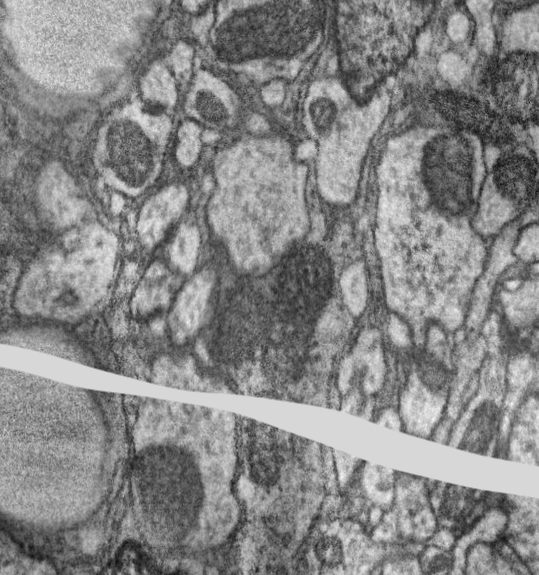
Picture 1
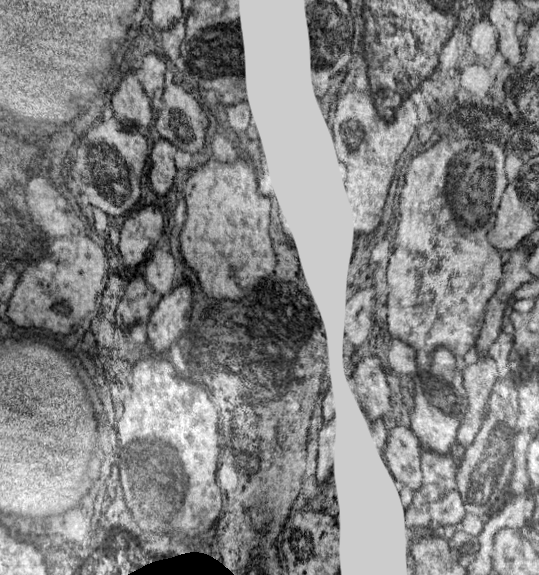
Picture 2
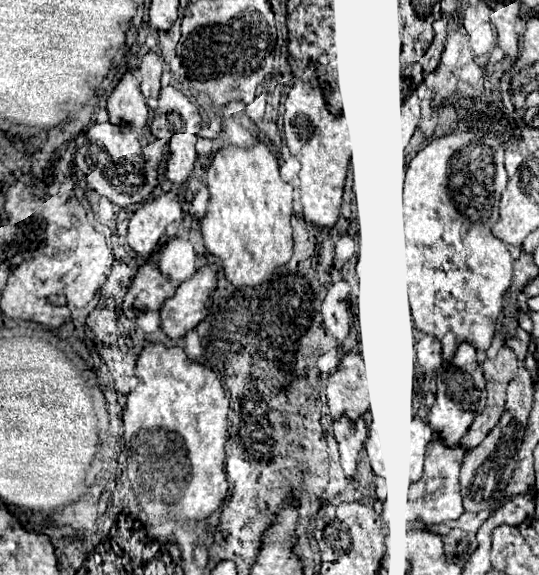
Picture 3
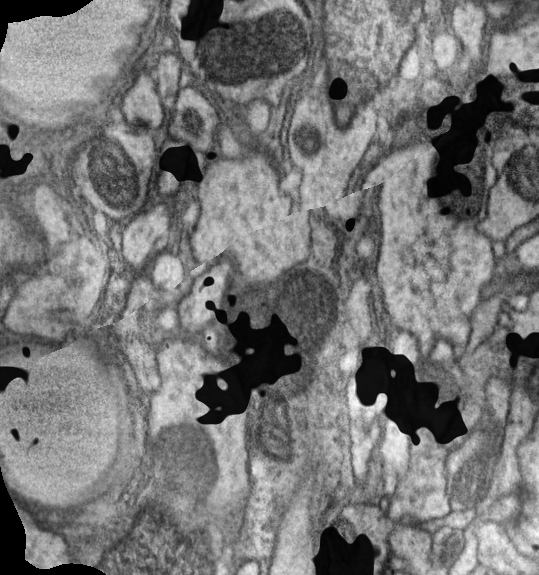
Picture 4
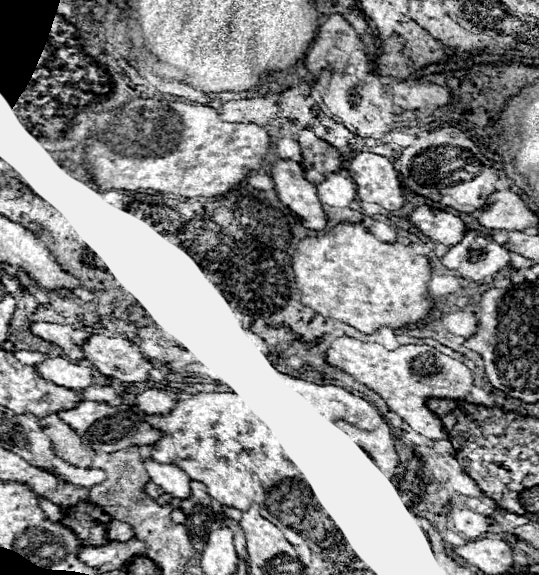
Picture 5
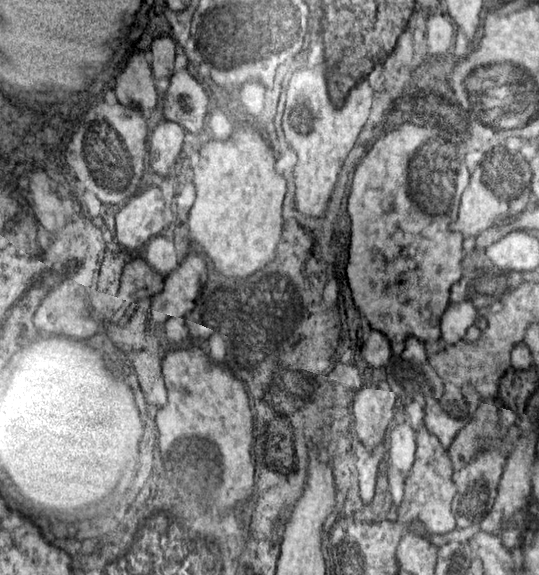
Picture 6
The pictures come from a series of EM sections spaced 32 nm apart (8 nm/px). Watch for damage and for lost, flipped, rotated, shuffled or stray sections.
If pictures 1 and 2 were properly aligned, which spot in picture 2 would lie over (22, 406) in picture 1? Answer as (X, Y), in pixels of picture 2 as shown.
(17, 394)

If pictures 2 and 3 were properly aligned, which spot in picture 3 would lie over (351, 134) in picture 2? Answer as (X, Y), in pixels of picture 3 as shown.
(300, 131)

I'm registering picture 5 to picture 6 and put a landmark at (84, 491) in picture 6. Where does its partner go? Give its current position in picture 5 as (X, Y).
(154, 21)

